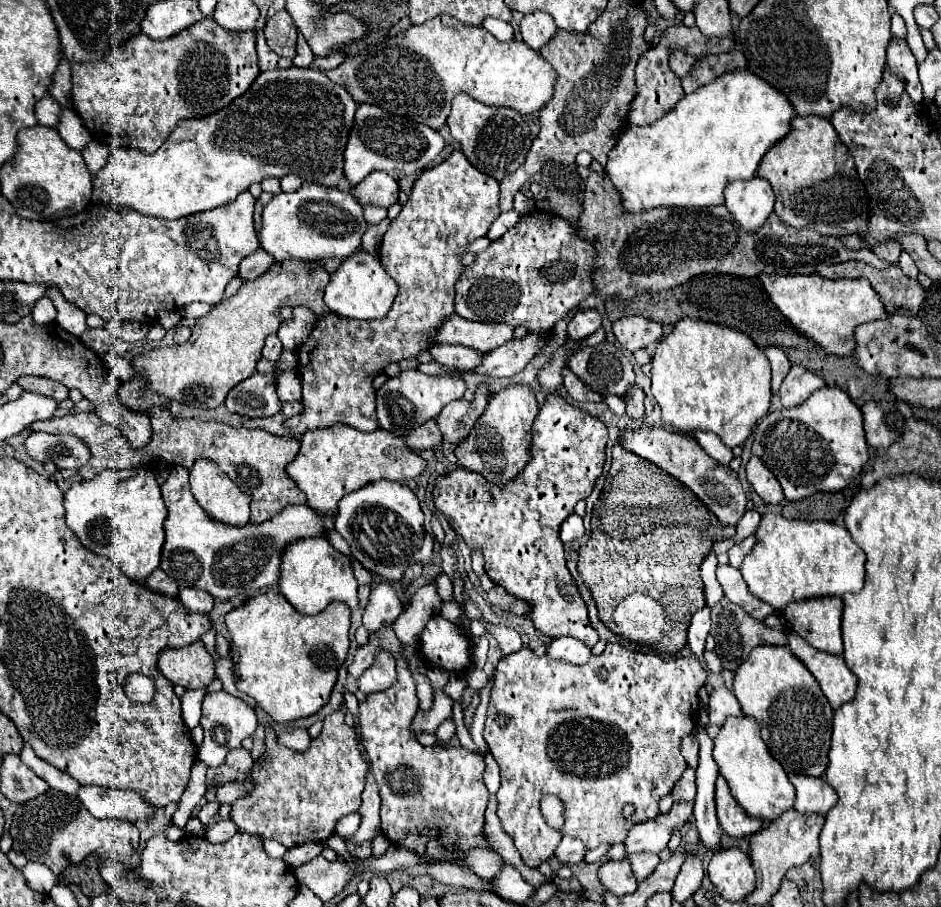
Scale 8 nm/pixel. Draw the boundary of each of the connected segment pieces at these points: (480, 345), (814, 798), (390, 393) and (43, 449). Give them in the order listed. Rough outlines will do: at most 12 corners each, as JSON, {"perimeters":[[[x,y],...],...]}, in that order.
{"perimeters":[[[452,315],[436,341],[492,351],[514,337],[508,323]],[[792,775],[794,809],[826,815],[836,791],[822,777]],[[402,371],[376,393],[382,429],[406,437],[462,399],[464,379]],[[30,433],[26,453],[58,469],[80,469],[88,447],[72,435]]]}

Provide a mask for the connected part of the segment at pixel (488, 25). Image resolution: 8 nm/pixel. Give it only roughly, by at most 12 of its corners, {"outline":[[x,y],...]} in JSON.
{"outline":[[486,19],[488,29],[496,39],[512,41],[514,29],[500,19]]}

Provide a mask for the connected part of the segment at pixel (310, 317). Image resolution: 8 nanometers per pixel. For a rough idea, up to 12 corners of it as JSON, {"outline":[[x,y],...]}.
{"outline":[[296,307],[294,317],[282,321],[278,337],[284,349],[304,343],[316,323],[306,307]]}

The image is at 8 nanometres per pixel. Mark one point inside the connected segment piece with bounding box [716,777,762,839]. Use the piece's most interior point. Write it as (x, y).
(732, 819)

